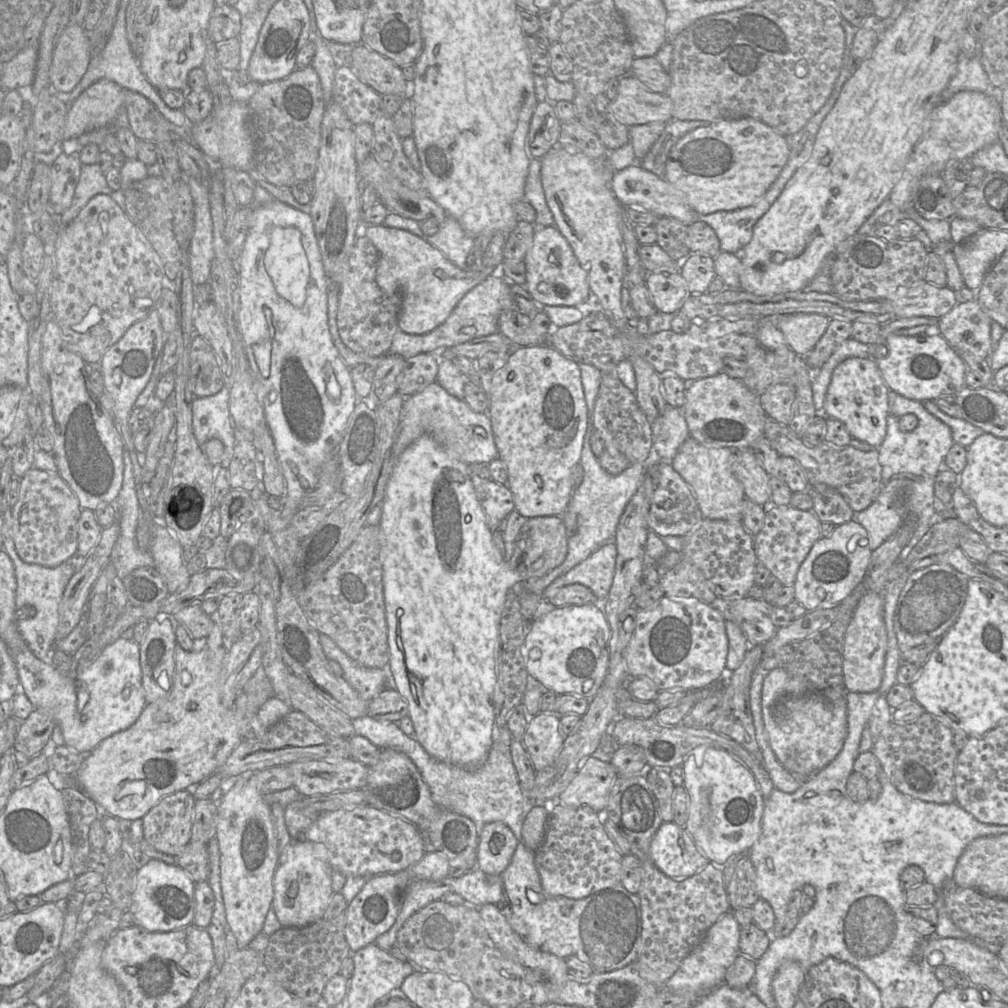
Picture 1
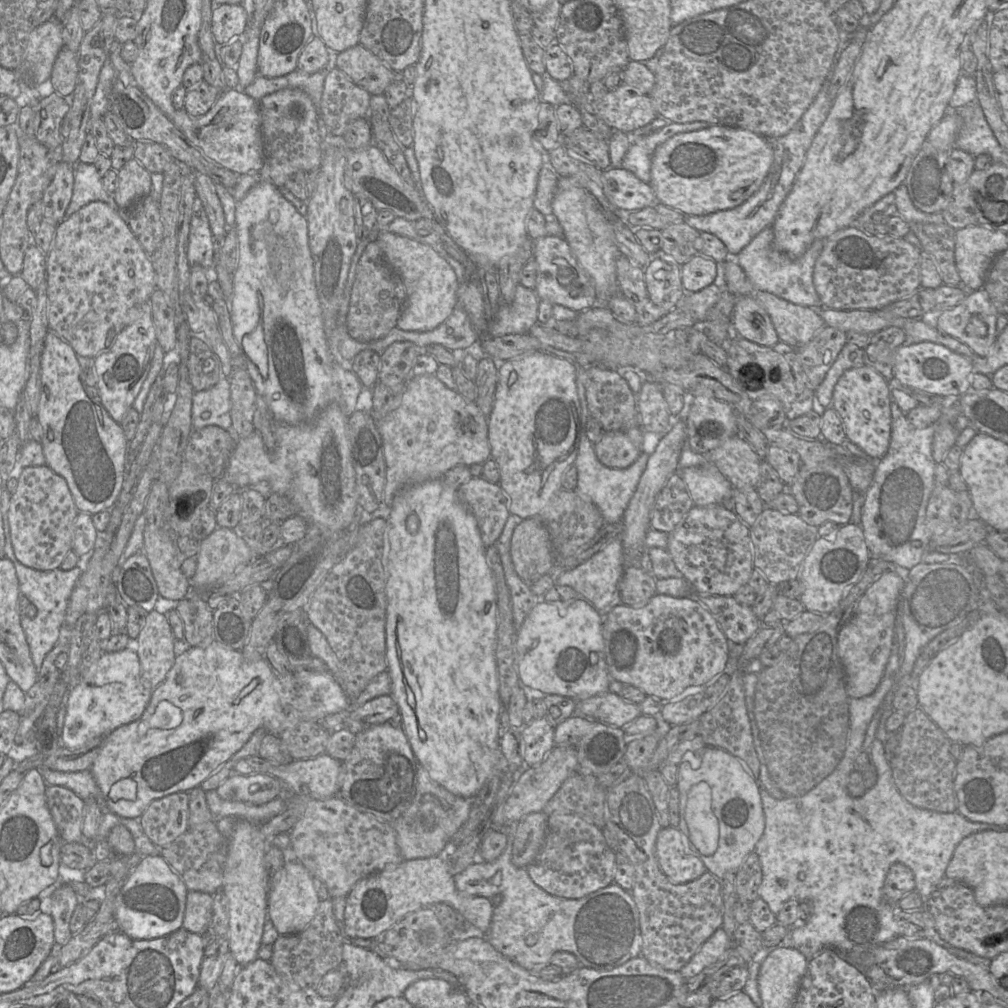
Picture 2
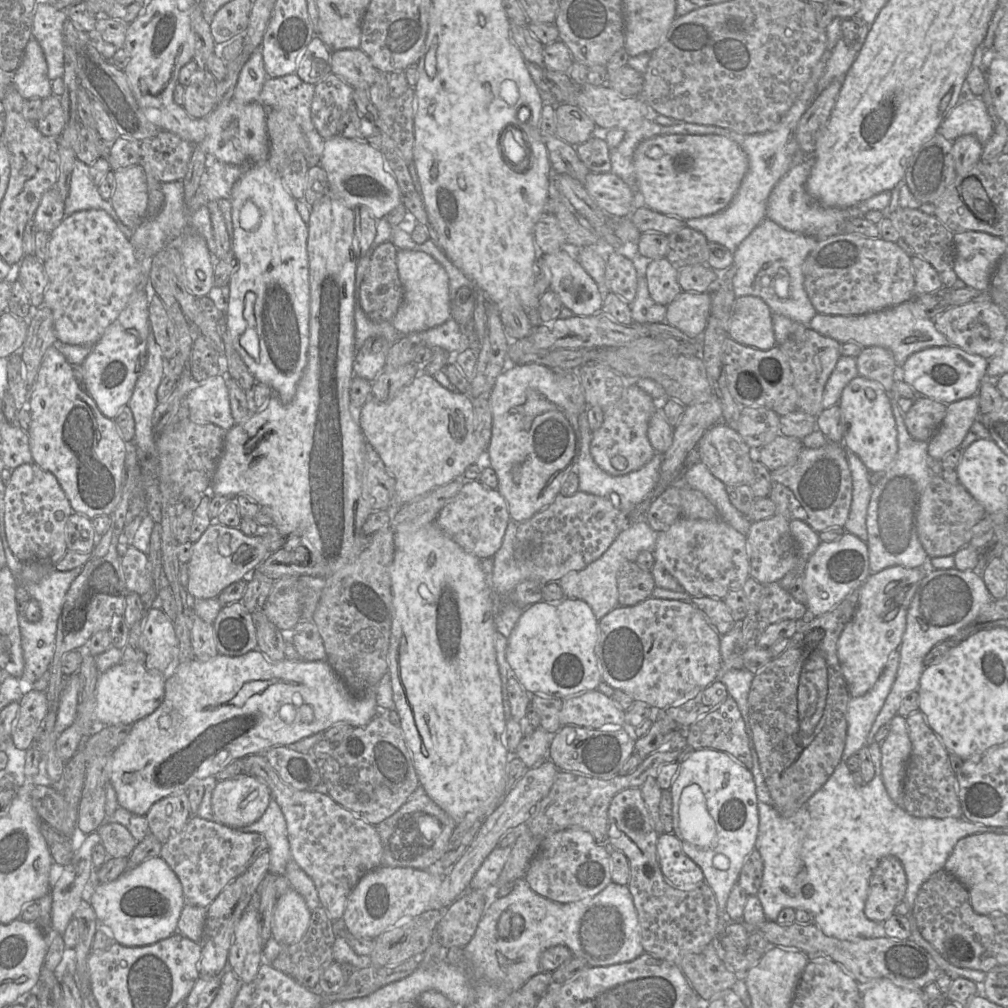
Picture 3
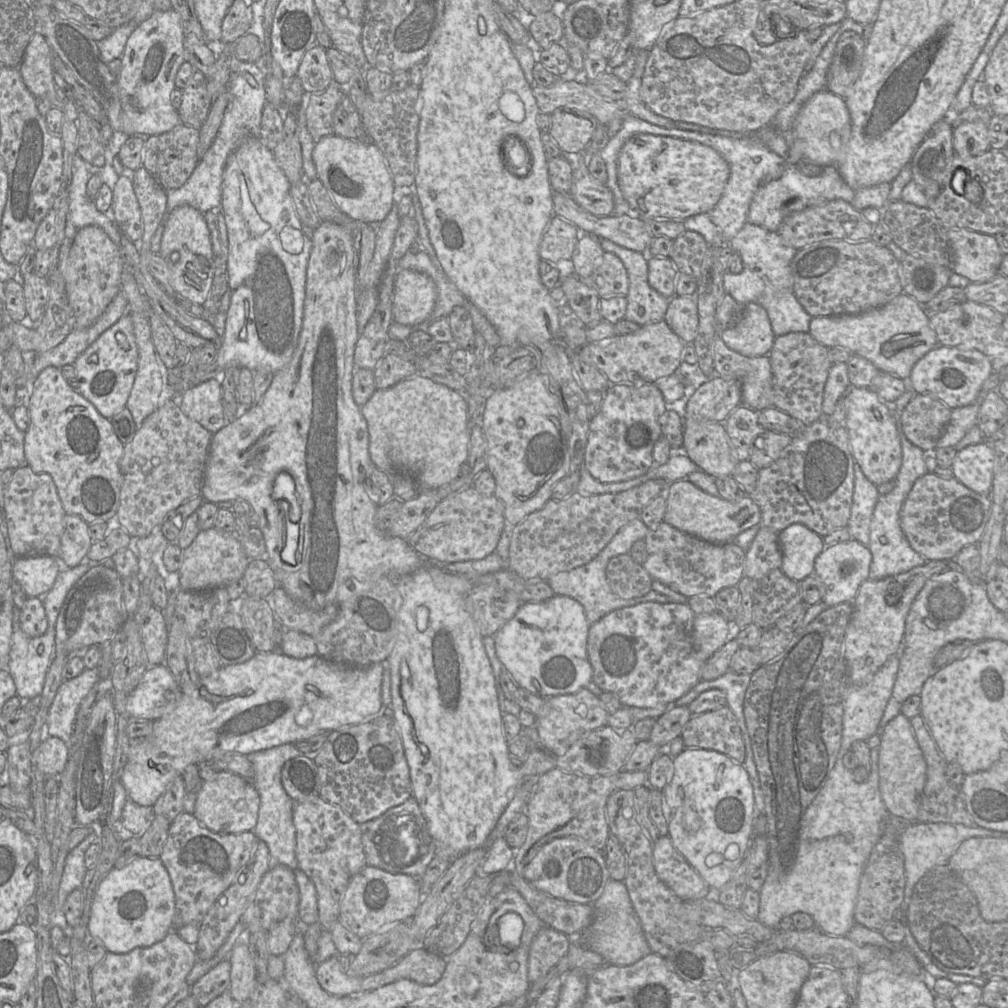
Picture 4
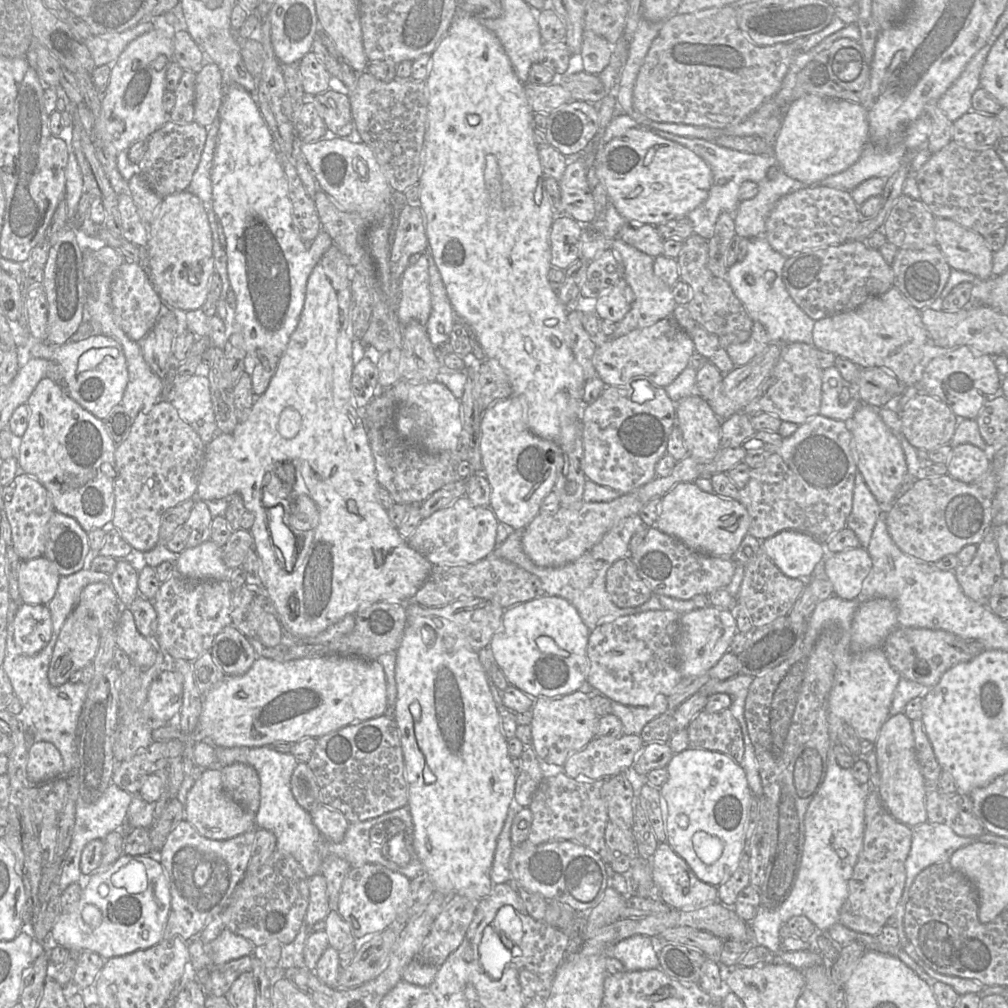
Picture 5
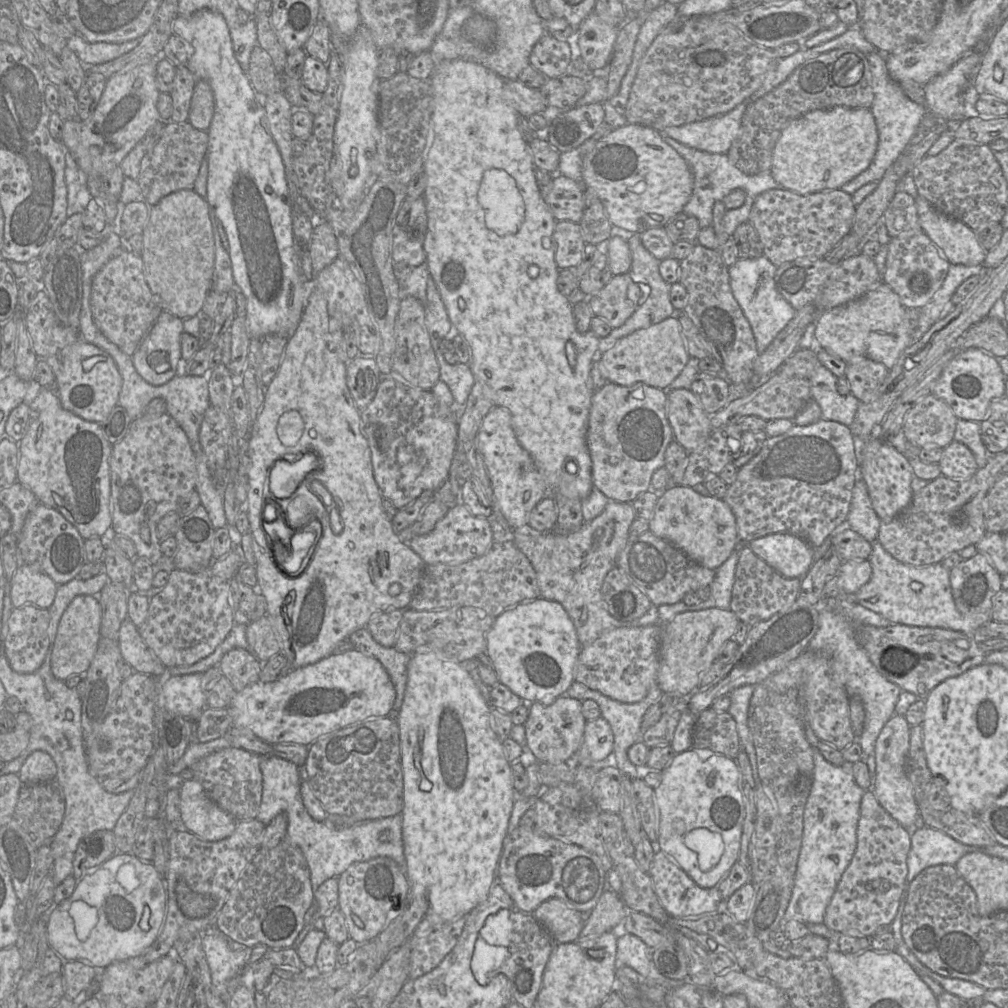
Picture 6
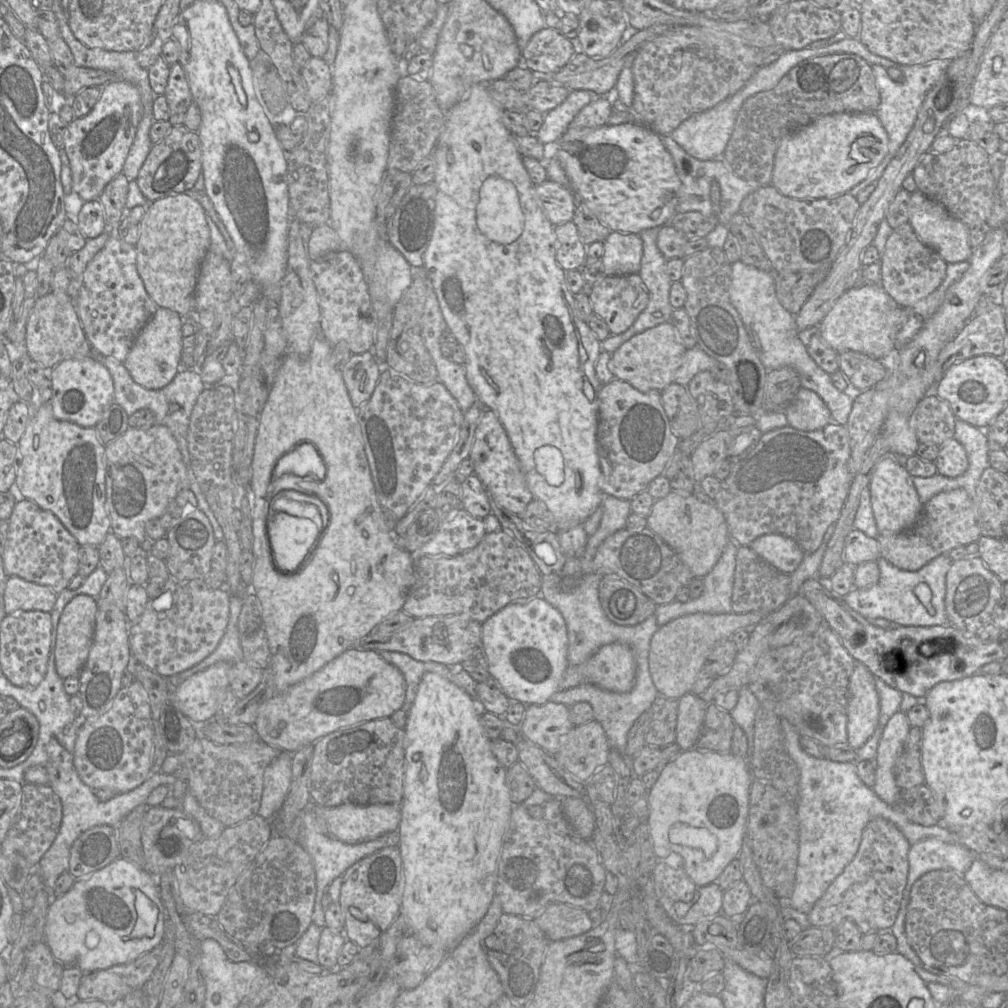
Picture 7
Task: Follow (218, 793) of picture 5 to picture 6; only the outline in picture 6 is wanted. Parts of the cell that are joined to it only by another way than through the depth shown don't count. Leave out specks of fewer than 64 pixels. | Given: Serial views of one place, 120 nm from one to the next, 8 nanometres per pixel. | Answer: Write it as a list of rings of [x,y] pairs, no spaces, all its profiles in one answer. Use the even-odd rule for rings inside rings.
[[[191,779],[180,788],[180,822],[198,838],[216,842],[229,837],[239,821],[208,797],[200,782]]]

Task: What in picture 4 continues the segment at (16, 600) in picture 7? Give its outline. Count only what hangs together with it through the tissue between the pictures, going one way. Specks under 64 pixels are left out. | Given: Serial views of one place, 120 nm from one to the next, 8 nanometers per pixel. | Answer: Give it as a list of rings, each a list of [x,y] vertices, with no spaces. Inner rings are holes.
[[[17,557],[12,565],[12,578],[28,598],[42,598],[51,590],[61,570],[62,565],[55,557]]]

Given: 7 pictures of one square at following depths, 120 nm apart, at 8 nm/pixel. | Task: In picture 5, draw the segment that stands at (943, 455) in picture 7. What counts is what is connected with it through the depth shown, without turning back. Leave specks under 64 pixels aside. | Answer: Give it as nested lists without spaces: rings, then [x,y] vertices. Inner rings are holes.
[[[970,443],[955,446],[947,462],[948,475],[965,483],[977,481],[990,468],[986,452]]]

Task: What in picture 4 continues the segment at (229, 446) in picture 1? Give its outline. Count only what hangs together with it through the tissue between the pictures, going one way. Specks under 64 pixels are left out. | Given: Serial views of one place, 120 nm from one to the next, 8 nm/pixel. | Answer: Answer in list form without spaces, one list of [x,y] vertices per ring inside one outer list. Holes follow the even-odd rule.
[[[216,378],[185,391],[180,409],[213,435],[228,424],[223,412],[222,385]]]

